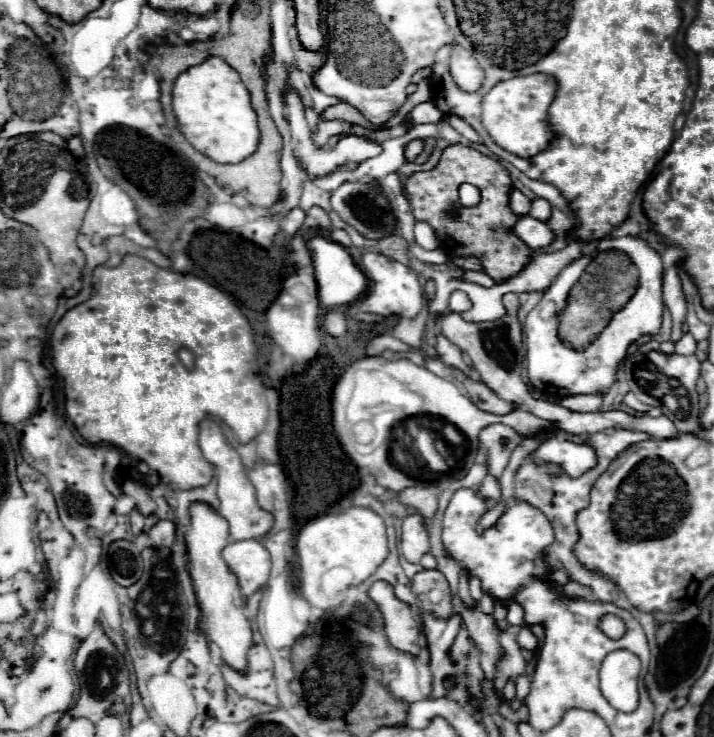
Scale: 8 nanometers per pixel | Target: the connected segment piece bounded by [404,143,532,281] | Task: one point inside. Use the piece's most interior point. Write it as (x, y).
(484, 230)

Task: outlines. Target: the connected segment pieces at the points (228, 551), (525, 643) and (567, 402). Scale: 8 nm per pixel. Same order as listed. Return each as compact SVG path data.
M258 539L232 541L224 547L224 559L238 577L242 593L248 597L270 577L270 551Z
M522 627L520 635L518 635L518 643L524 649L528 649L528 651L536 651L538 649L538 639L536 639L536 635L528 627Z
M592 393L592 395L568 395L560 401L566 409L572 411L598 411L602 407L602 393Z

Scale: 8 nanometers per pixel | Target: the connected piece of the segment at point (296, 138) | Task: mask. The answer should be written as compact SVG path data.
M288 89L286 95L284 95L284 101L286 101L286 117L290 121L290 127L292 127L292 145L294 145L294 155L300 159L304 171L308 175L312 175L314 179L318 177L326 177L330 173L334 173L336 169L340 167L348 167L350 163L358 163L358 161L366 161L370 157L376 157L382 153L382 145L378 141L372 141L372 139L366 139L366 137L360 137L360 135L344 135L340 137L340 141L328 149L328 147L318 147L314 141L312 141L312 133L310 133L310 127L306 123L306 117L304 117L304 105L302 105L302 99L294 93L294 89Z

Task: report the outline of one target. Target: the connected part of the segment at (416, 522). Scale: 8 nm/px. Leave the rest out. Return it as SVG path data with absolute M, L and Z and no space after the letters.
M408 515L402 521L402 537L400 537L400 547L404 557L410 563L418 563L422 555L430 551L430 541L428 533L424 527L424 521L420 515Z

